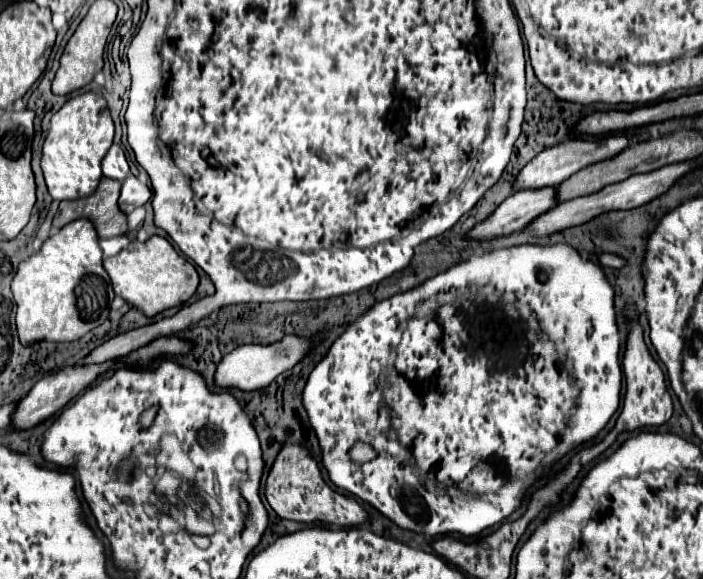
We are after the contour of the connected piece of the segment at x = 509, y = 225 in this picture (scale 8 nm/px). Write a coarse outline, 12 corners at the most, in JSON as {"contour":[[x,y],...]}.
{"contour":[[556,187],[512,193],[470,237],[528,227],[556,205]]}

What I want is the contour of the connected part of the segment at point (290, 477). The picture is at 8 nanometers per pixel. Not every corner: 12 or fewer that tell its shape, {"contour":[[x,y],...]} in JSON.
{"contour":[[286,445],[266,479],[282,519],[348,527],[366,511],[324,483],[304,447]]}

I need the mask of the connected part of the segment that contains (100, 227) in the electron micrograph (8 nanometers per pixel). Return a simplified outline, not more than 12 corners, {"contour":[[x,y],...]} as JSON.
{"contour":[[102,177],[90,197],[62,201],[52,225],[84,217],[100,239],[124,235],[118,181]]}

